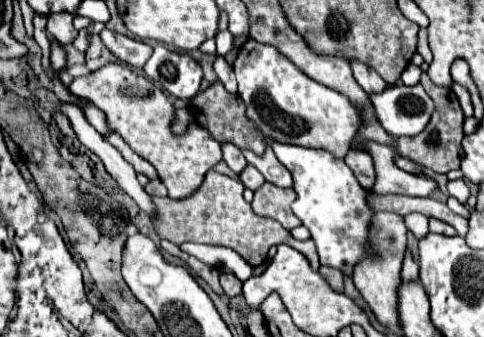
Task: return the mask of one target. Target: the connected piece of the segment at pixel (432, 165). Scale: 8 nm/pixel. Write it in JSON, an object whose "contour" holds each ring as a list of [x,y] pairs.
{"contour":[[[426,72],[420,78],[423,89],[435,103],[435,113],[427,125],[427,129],[415,137],[399,137],[397,139],[397,153],[409,157],[415,163],[421,163],[427,169],[433,169],[435,173],[447,173],[451,169],[459,169],[461,159],[463,159],[463,149],[461,149],[461,139],[463,139],[463,111],[461,105],[449,87],[439,87],[435,85]]]}

